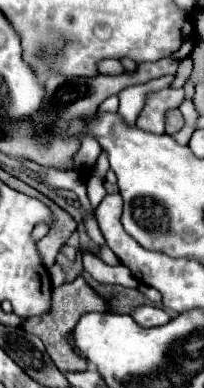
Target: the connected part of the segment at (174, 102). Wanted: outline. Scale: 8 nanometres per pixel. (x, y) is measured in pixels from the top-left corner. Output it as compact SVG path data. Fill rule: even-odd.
M169 86L157 92L149 92L145 106L141 114L137 116L137 126L153 134L163 134L165 132L165 114L173 108L179 108L183 100L185 100L183 88Z

